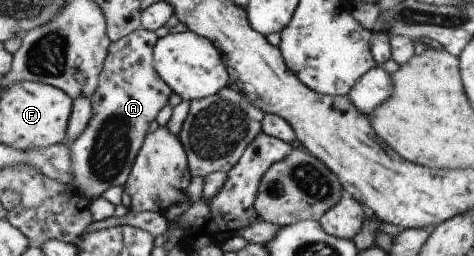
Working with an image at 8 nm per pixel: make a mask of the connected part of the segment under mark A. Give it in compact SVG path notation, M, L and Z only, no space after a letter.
M140 28L111 43L98 90L90 98L93 113L89 127L73 143L68 143L67 138L62 142L72 147L75 183L90 200L102 196L112 186L127 184L150 124L175 93L154 66L158 39L154 32Z

